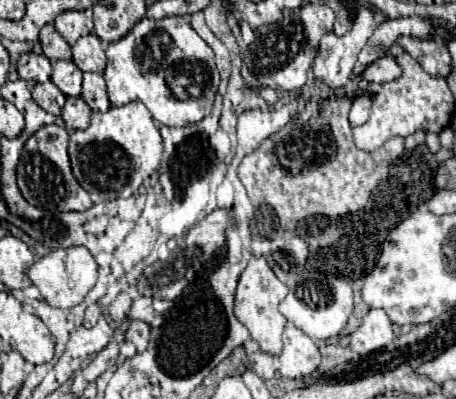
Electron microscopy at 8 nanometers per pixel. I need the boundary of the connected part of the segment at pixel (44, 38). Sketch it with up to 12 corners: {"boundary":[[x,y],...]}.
{"boundary":[[45,25],[39,33],[43,53],[51,61],[71,59],[69,43]]}

